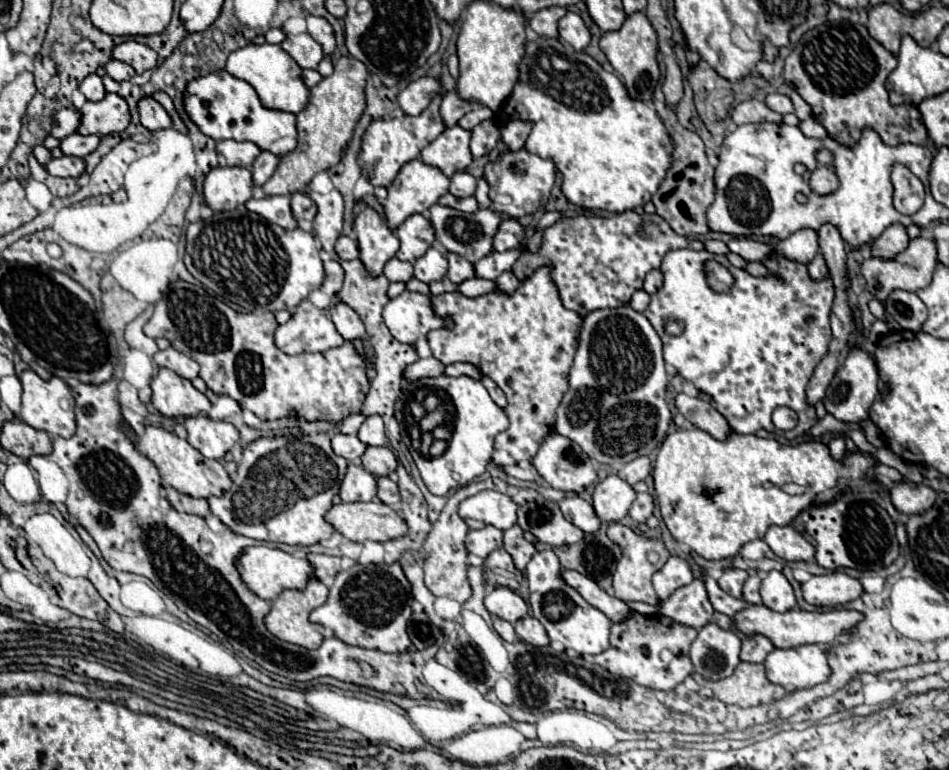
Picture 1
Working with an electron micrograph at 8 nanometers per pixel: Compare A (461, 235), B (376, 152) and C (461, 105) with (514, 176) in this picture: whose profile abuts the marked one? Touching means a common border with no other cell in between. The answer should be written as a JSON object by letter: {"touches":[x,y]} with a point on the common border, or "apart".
{"A":{"touches":[497,211]},"B":"apart","C":"apart"}

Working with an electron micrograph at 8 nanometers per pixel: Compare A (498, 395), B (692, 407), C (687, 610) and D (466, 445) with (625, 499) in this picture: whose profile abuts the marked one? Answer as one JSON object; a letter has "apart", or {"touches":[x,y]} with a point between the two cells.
{"A":"apart","B":"apart","C":"apart","D":"apart"}

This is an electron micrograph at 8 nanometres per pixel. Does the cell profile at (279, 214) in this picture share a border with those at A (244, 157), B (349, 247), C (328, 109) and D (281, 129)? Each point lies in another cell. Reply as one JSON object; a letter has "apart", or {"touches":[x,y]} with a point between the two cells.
{"A":"apart","B":"apart","C":{"touches":[277,194]},"D":"apart"}

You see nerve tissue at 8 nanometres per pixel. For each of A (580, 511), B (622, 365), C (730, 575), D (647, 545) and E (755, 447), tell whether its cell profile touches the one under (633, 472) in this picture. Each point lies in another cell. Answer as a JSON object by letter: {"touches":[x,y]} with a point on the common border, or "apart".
{"A":"apart","B":{"touches":[633,459]},"C":"apart","D":"apart","E":{"touches":[652,466]}}

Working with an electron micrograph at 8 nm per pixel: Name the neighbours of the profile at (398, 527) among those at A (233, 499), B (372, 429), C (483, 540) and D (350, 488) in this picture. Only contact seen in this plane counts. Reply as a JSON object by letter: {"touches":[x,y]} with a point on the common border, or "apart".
{"A":{"touches":[327,519]},"B":"apart","C":"apart","D":{"touches":[358,501]}}

